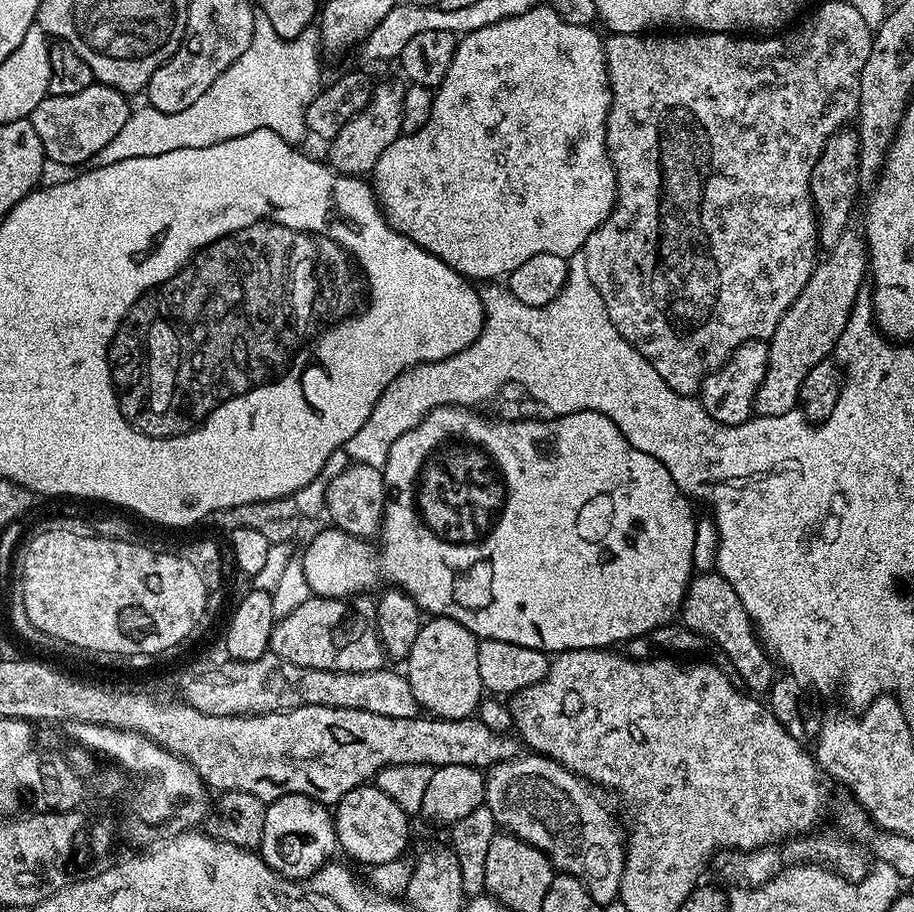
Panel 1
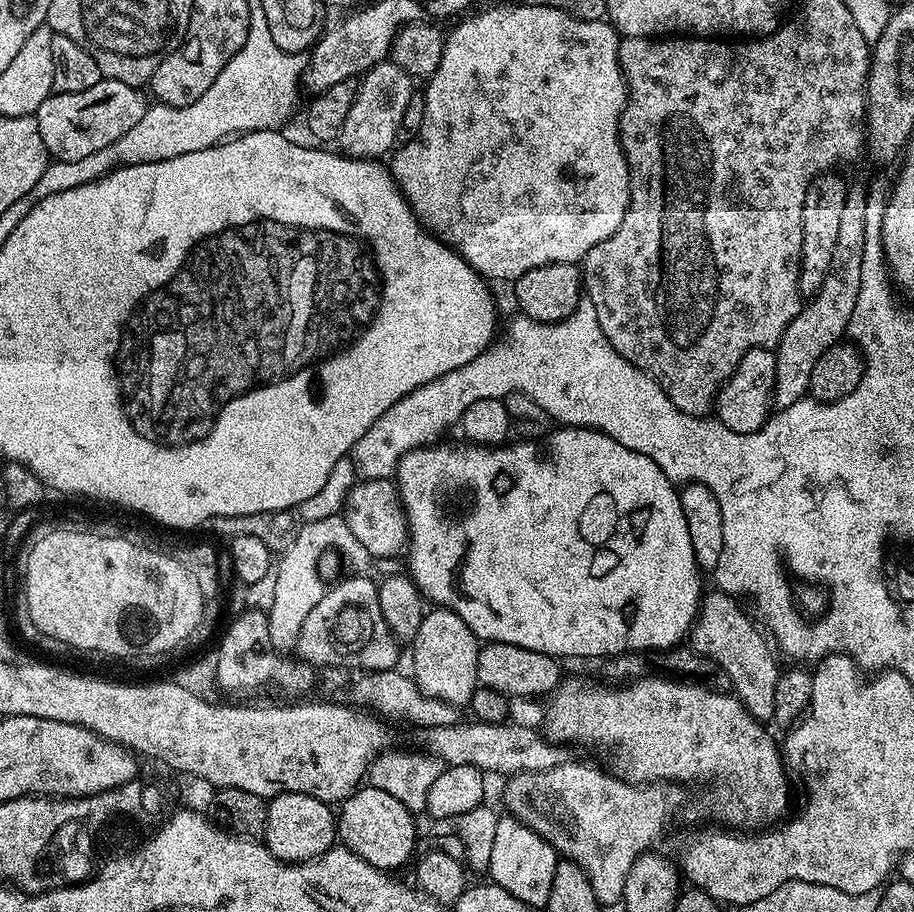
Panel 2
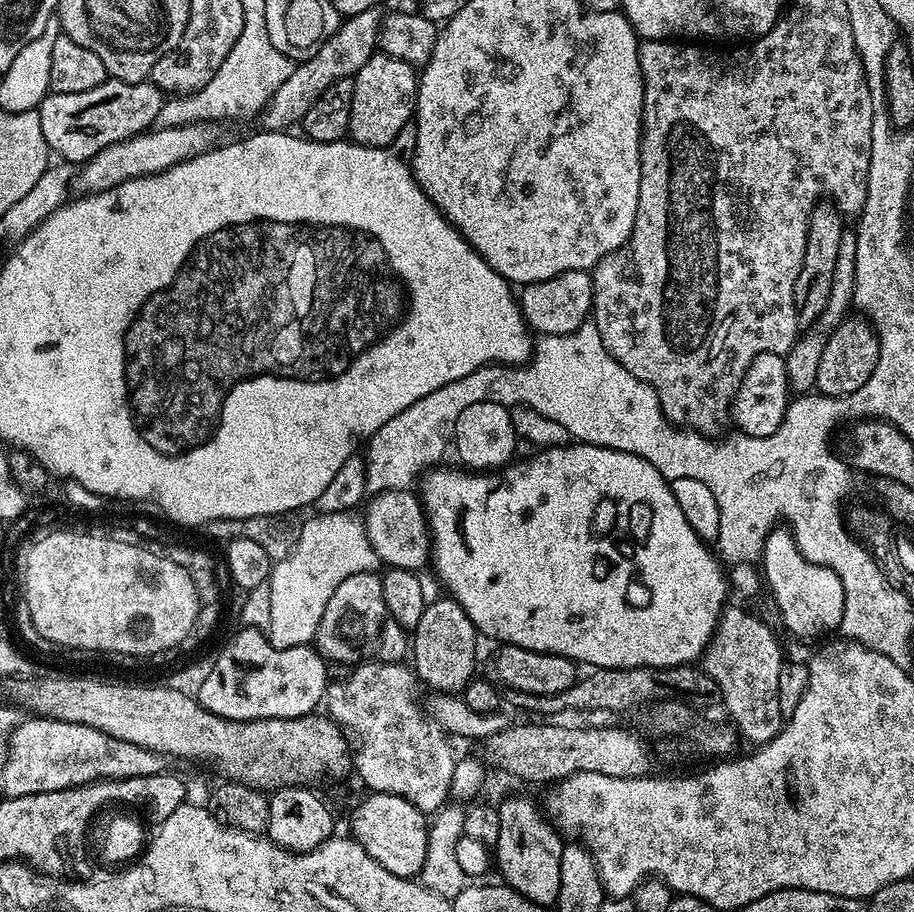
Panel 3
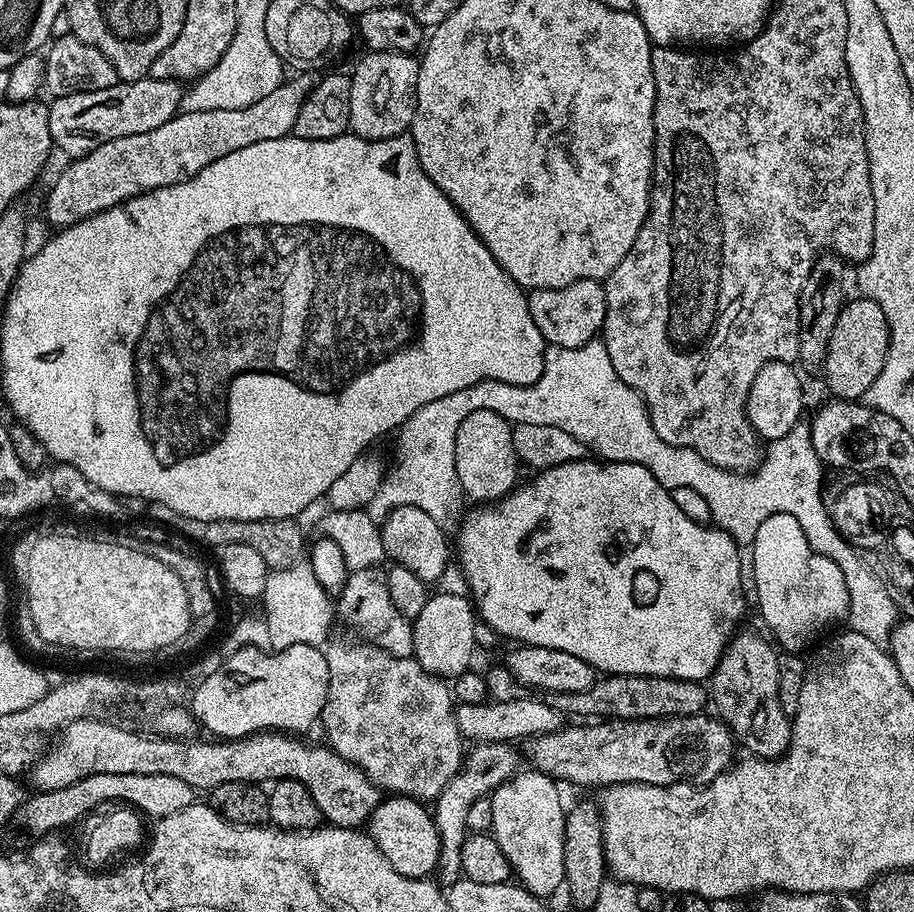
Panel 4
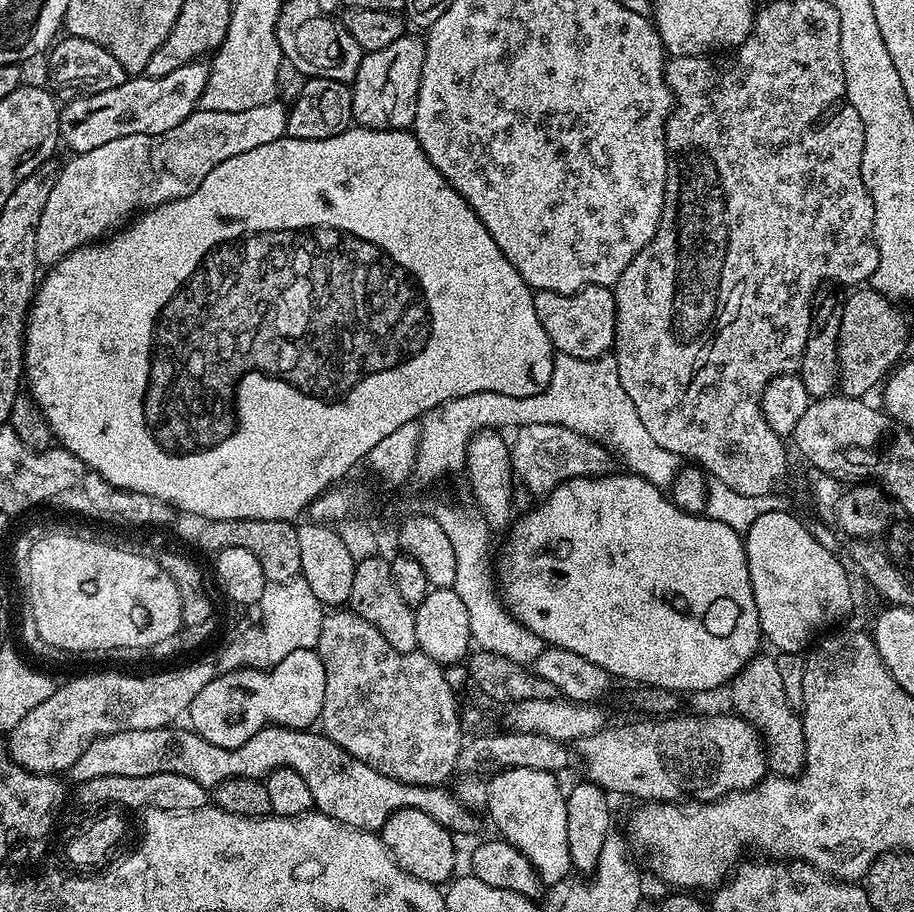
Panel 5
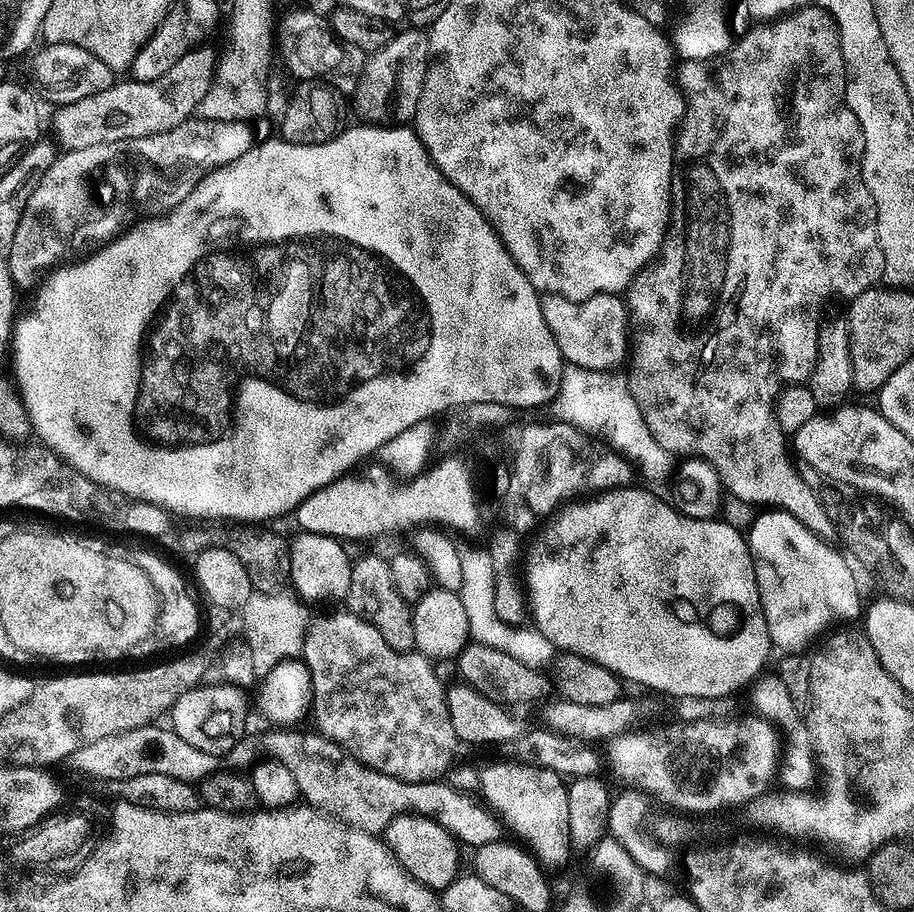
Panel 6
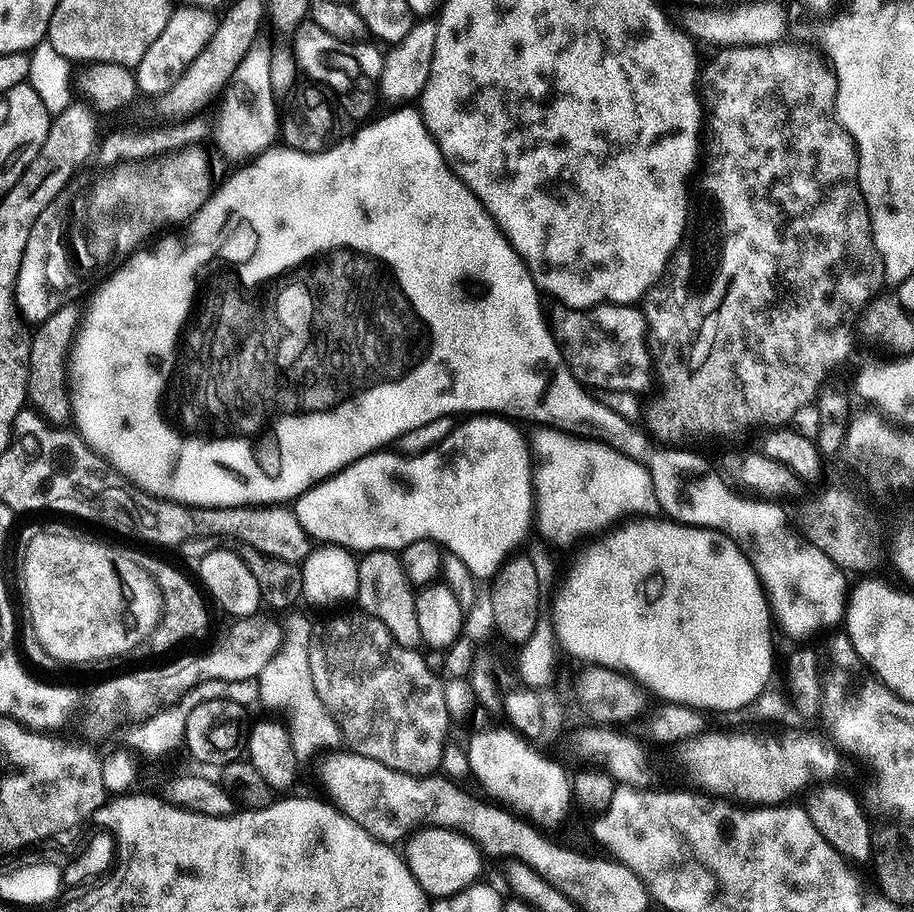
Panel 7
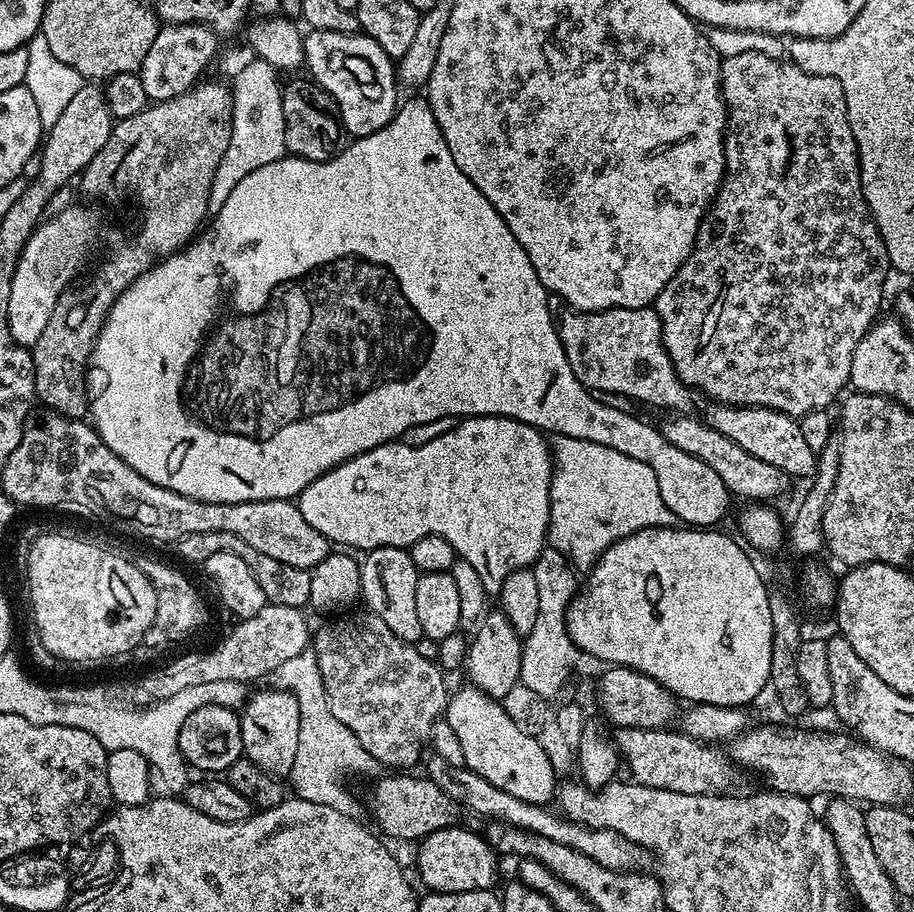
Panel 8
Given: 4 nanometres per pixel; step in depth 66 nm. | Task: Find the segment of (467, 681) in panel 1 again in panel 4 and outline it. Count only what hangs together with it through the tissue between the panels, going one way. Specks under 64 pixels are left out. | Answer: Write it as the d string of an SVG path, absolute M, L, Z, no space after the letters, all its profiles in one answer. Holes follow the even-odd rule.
M440 592L429 595L426 606L422 606L422 614L418 614L412 621L412 633L414 634L414 650L412 656L431 673L432 676L441 678L455 678L473 667L472 655L478 651L476 642L476 626L478 623L474 605L467 595L459 596L456 592Z

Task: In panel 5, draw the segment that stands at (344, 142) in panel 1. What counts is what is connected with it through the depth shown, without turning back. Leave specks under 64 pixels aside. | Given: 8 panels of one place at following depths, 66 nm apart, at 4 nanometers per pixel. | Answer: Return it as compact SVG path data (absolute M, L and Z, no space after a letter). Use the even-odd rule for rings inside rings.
M405 34L402 38L398 38L398 42L390 42L390 46L384 47L383 50L374 50L361 55L356 76L350 81L352 119L359 127L373 128L379 132L399 132L412 128L416 117L422 62L426 58L425 41L421 37L419 40L418 37L412 35L416 34Z

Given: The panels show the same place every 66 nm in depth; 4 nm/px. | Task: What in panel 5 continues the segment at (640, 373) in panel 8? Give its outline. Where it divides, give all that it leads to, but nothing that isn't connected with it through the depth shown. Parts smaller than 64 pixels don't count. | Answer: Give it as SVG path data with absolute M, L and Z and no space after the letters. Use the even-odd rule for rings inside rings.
M591 284L589 288L583 288L581 292L574 294L537 291L534 295L534 310L538 314L538 322L542 322L542 330L546 330L553 349L559 355L599 360L613 351L616 342L616 293L611 287Z

